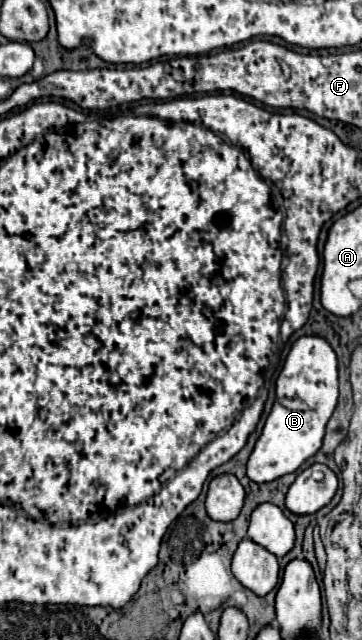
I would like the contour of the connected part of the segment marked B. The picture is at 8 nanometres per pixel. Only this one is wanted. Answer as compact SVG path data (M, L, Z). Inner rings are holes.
M300 337L286 357L276 383L276 403L248 459L248 479L270 483L294 473L322 445L324 429L338 403L338 359L322 337Z

